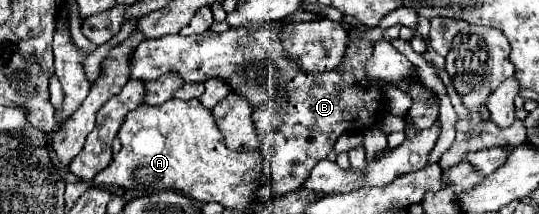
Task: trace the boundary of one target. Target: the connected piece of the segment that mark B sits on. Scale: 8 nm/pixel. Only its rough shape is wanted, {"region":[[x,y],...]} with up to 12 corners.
{"region":[[259,31],[145,39],[131,79],[225,81],[253,107],[275,193],[385,111],[367,39],[305,73]]}

